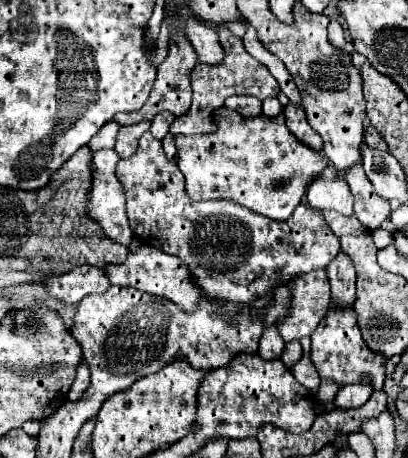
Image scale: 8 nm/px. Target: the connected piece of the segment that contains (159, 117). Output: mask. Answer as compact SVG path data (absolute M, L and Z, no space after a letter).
M160 112L156 114L156 118L152 120L152 126L150 126L152 136L158 138L158 140L162 140L162 138L168 134L168 128L170 128L172 120L174 120L174 116L172 116L170 112Z

